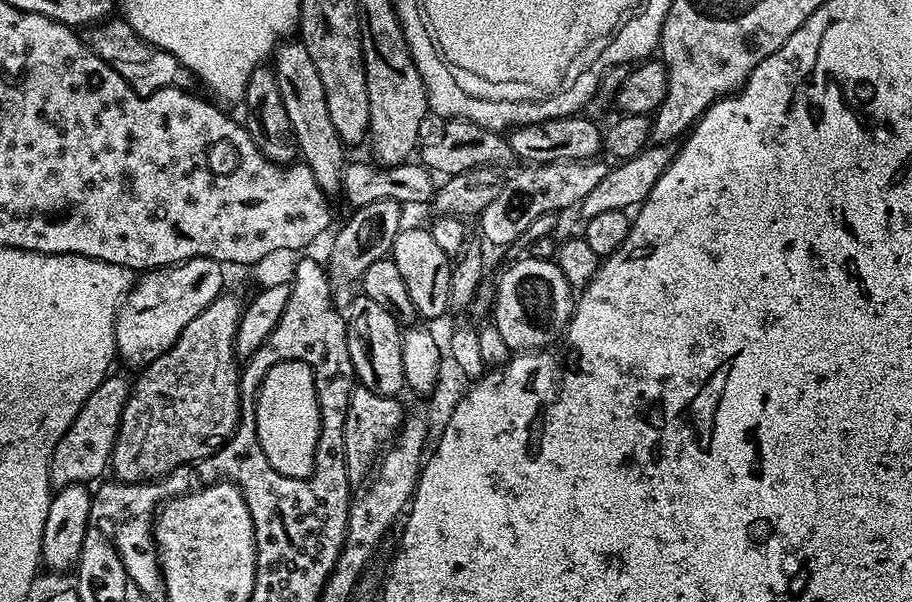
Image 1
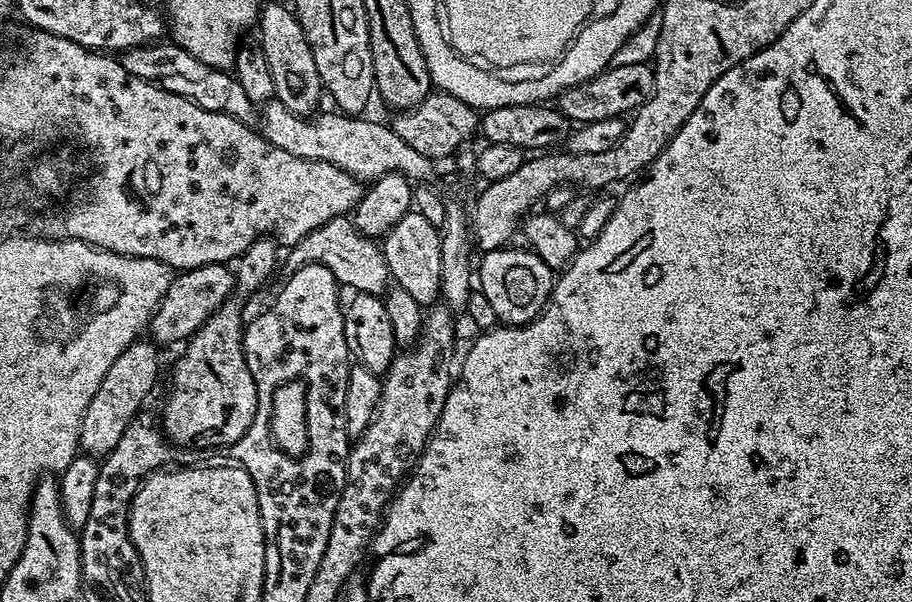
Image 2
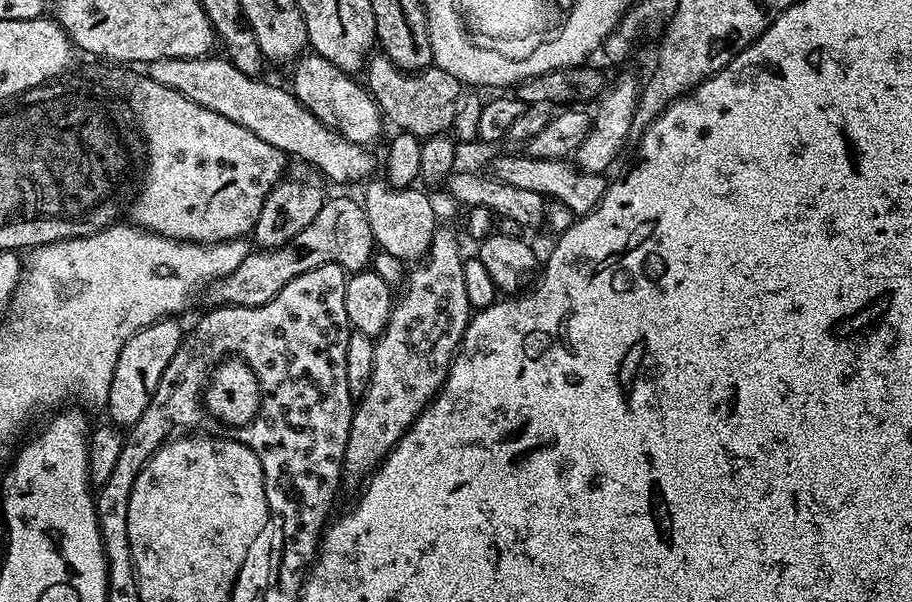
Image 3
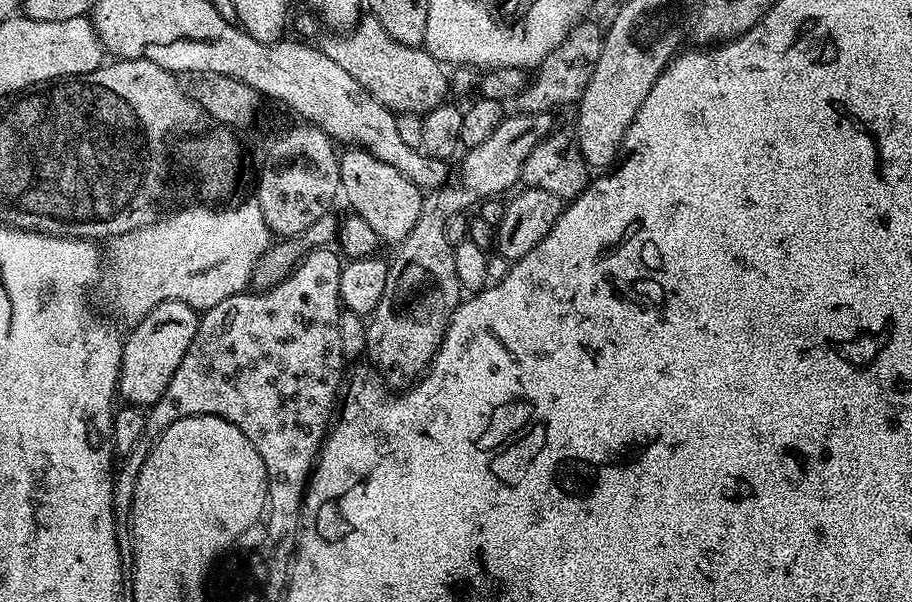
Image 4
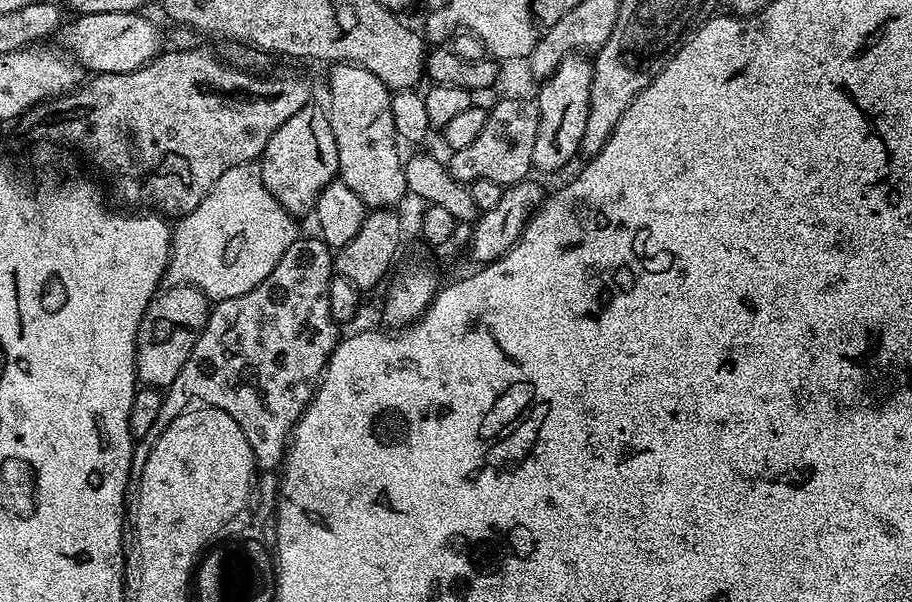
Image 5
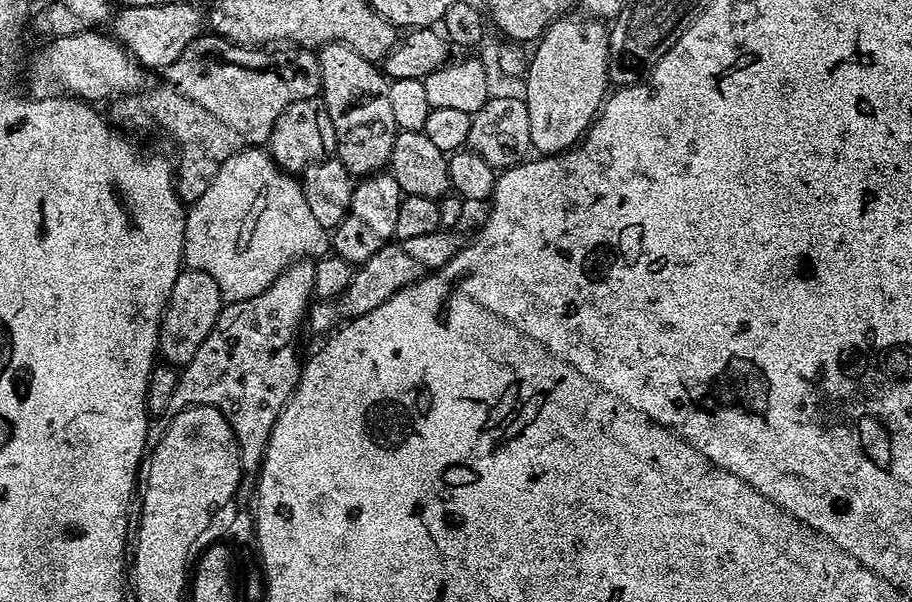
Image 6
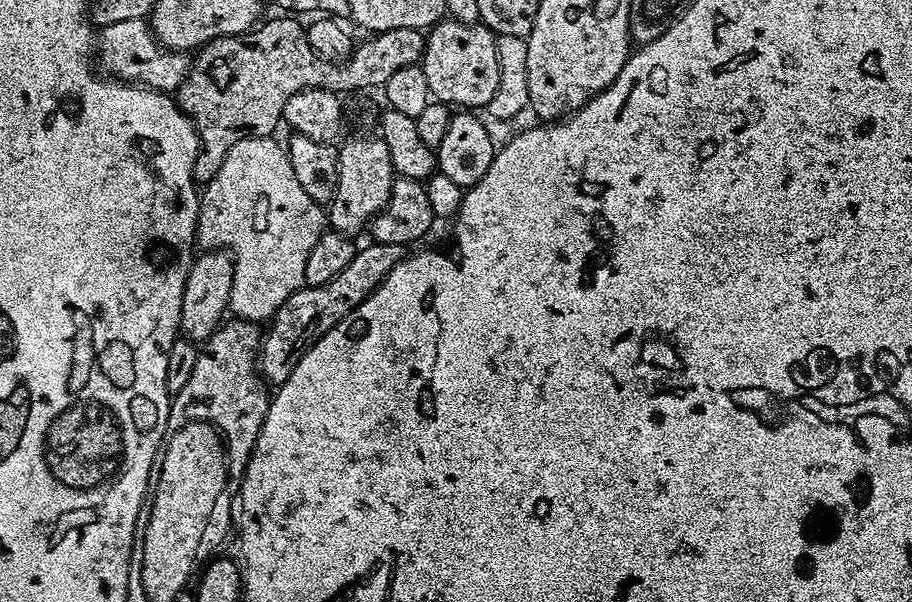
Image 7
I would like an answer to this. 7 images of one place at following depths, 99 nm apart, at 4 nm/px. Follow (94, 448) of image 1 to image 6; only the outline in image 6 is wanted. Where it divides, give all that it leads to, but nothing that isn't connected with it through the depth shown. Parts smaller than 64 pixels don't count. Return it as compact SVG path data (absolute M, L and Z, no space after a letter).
M189 267L181 270L178 282L174 282L174 290L168 300L164 317L160 319L159 355L173 366L189 364L194 354L198 354L198 346L202 346L210 330L214 330L214 322L225 303L218 290L218 282L214 282L210 274Z

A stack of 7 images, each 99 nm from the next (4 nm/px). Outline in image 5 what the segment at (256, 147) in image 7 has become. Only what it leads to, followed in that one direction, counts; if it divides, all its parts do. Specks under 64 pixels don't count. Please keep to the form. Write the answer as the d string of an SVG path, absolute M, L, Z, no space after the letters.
M259 163L230 166L210 190L205 200L198 202L190 214L179 217L172 230L172 258L166 273L172 284L192 284L208 297L219 302L238 298L258 286L278 266L282 254L298 238L297 217L288 212L262 182Z

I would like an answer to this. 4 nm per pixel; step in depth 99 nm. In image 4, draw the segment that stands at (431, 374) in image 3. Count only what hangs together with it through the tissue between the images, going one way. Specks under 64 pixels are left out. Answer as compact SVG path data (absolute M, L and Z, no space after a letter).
M551 111L519 112L514 118L517 123L512 134L487 154L482 165L476 164L472 167L471 158L461 155L460 173L457 171L454 179L440 188L423 193L418 222L414 222L408 237L399 241L397 248L400 249L397 250L396 257L388 260L386 286L382 286L382 298L376 309L370 313L366 324L366 356L376 363L375 371L389 385L407 385L427 369L440 346L440 341L444 339L448 319L452 317L456 305L462 299L462 287L458 274L455 273L454 246L448 240L446 231L449 220L459 217L459 212L467 204L475 205L484 200L492 192L491 188L517 187L526 158L532 153L534 146L538 146L541 140L553 131L552 116Z

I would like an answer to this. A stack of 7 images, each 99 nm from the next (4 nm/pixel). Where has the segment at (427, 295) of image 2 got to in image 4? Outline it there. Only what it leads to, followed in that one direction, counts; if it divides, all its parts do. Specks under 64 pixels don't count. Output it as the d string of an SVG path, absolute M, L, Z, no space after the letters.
M349 147L348 153L340 156L340 187L342 196L348 199L348 204L353 213L366 222L370 222L370 227L374 229L374 234L378 234L381 241L399 242L404 240L410 234L414 222L418 222L418 214L422 210L422 192L417 188L410 178L404 177L398 170L387 165L386 162L379 161L374 154L365 151L360 147Z

